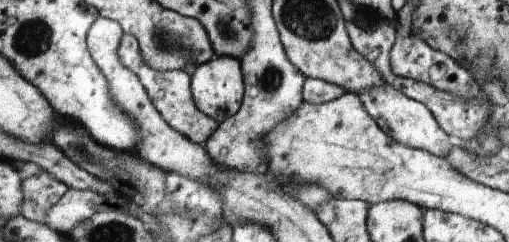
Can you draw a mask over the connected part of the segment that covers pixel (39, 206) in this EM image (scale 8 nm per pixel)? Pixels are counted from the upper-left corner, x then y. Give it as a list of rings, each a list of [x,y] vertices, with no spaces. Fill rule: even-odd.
[[[46,171],[35,174],[22,183],[21,214],[26,219],[32,219],[44,224],[47,221],[48,211],[53,209],[66,191],[67,185],[51,178]]]

